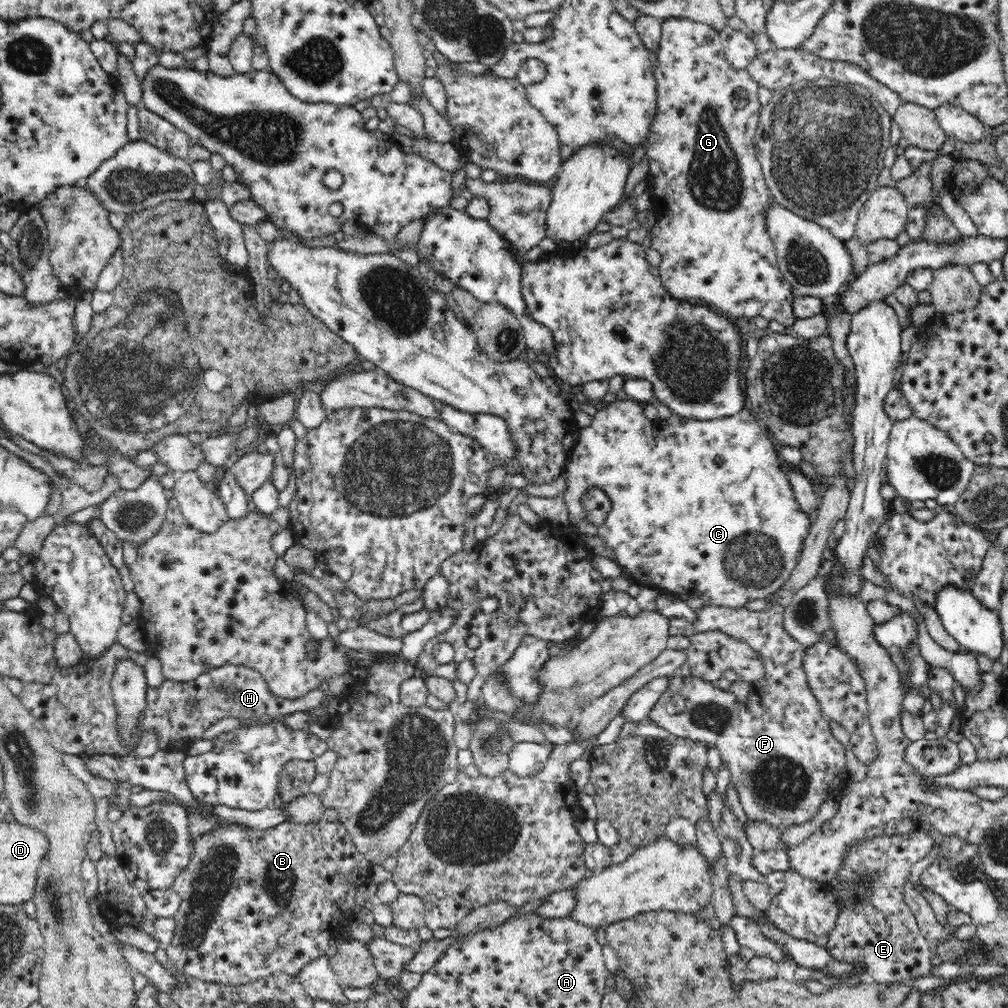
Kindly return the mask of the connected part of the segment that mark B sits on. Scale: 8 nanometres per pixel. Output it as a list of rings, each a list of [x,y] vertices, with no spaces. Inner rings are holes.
[[[324,819],[310,824],[282,822],[272,828],[262,830],[251,829],[244,825],[224,824],[212,832],[198,836],[193,842],[193,849],[194,854],[191,861],[174,879],[172,885],[172,888],[180,895],[182,902],[178,912],[173,916],[175,933],[170,944],[165,947],[166,955],[168,955],[170,963],[186,970],[188,975],[195,975],[196,978],[202,978],[206,982],[220,982],[234,986],[270,976],[274,970],[281,970],[286,974],[298,974],[314,958],[327,956],[327,951],[330,950],[328,946],[330,938],[332,938],[332,934],[336,934],[334,928],[340,928],[343,922],[352,916],[356,890],[359,886],[364,885],[362,875],[371,874],[371,862],[356,848],[344,825],[341,822],[328,822]]]

